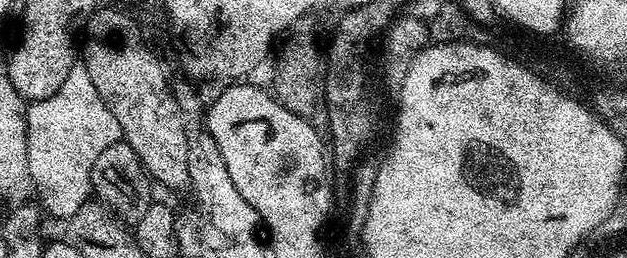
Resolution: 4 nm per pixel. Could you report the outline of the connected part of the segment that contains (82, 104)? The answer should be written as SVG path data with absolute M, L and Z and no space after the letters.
M76 61L71 71L67 73L67 79L55 94L47 99L30 102L27 108L27 165L28 178L34 183L39 193L40 206L44 212L61 221L68 221L71 215L86 204L92 196L91 171L94 169L96 159L106 150L111 143L119 141L121 128L119 121L110 111L110 108L103 103L102 96L95 88L84 62Z

